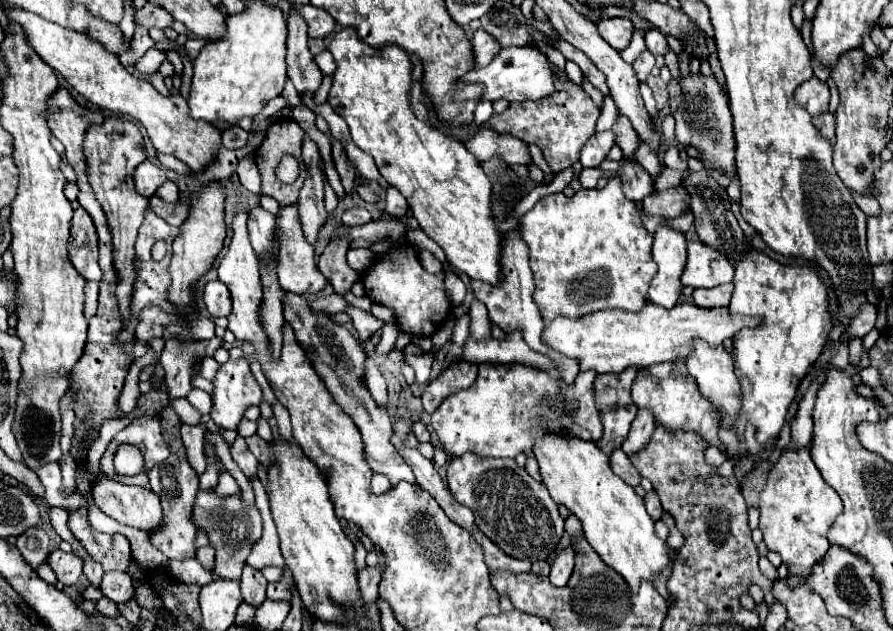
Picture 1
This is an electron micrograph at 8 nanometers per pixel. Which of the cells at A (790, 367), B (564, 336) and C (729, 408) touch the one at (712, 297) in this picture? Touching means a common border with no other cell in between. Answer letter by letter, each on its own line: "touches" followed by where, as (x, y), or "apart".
A: touches (732, 294)
B: touches (709, 307)
C: apart

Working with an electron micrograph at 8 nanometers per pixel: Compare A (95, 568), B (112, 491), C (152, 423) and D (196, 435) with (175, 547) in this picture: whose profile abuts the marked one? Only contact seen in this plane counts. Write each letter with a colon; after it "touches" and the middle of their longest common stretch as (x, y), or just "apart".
A: apart
B: touches (161, 508)
C: touches (166, 445)
D: touches (185, 452)

